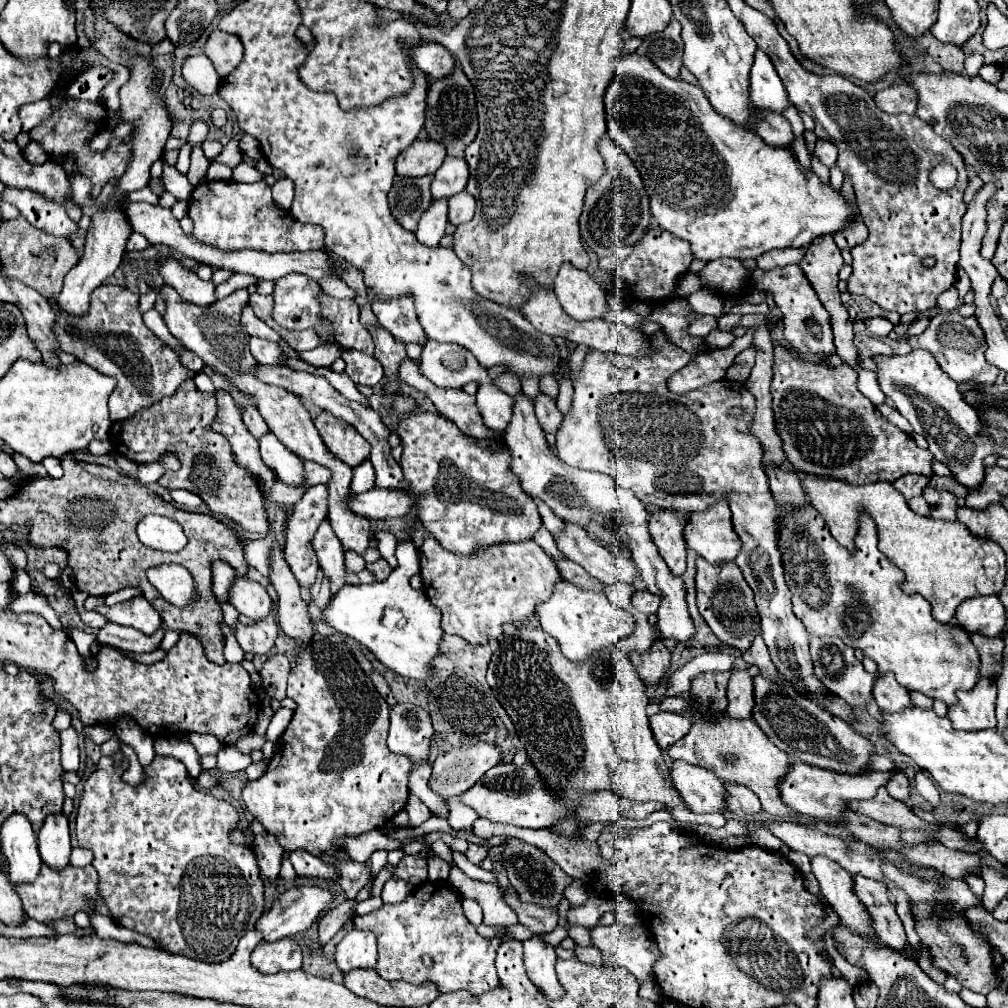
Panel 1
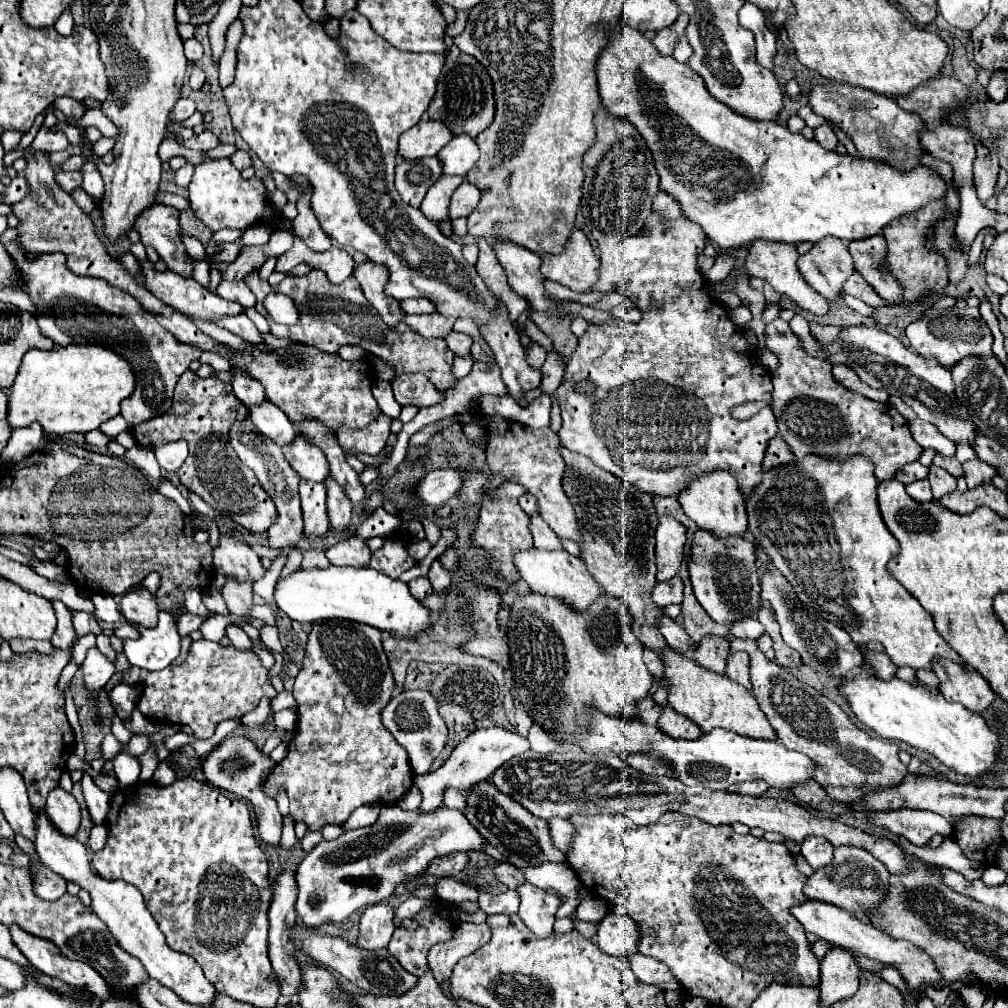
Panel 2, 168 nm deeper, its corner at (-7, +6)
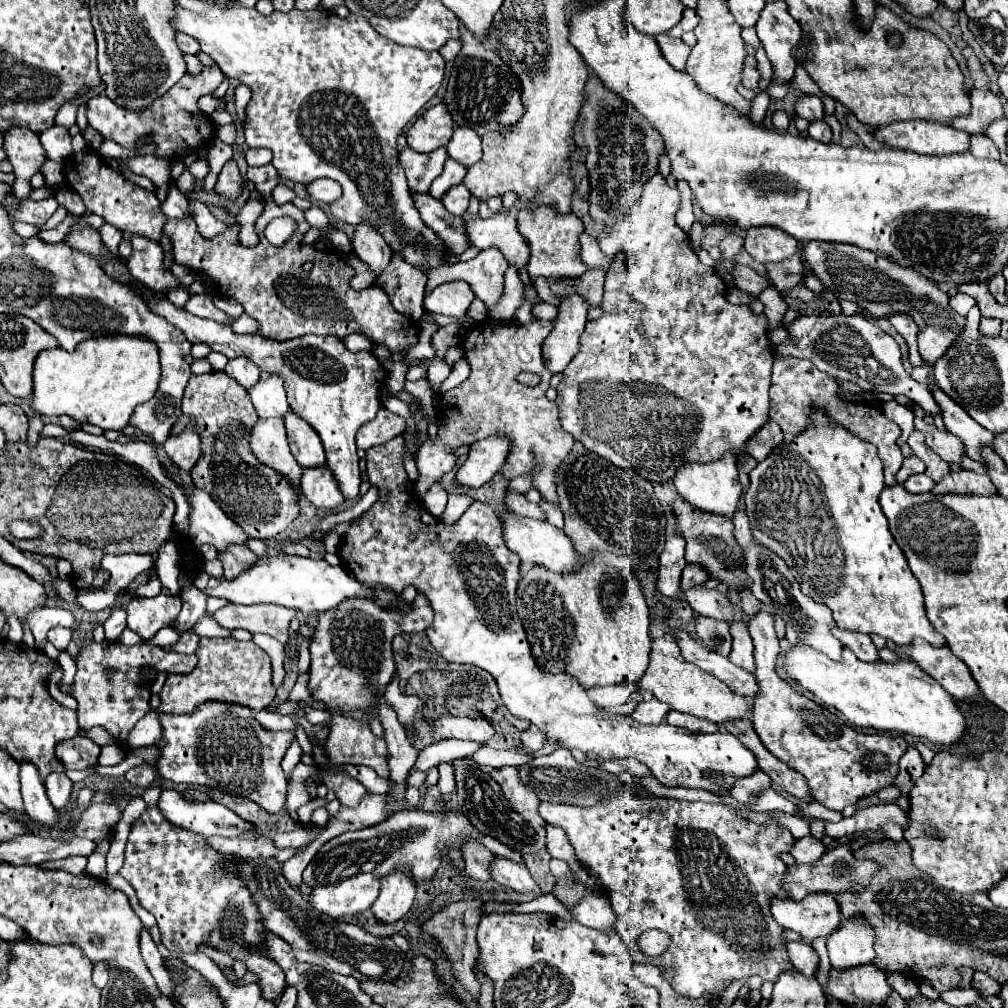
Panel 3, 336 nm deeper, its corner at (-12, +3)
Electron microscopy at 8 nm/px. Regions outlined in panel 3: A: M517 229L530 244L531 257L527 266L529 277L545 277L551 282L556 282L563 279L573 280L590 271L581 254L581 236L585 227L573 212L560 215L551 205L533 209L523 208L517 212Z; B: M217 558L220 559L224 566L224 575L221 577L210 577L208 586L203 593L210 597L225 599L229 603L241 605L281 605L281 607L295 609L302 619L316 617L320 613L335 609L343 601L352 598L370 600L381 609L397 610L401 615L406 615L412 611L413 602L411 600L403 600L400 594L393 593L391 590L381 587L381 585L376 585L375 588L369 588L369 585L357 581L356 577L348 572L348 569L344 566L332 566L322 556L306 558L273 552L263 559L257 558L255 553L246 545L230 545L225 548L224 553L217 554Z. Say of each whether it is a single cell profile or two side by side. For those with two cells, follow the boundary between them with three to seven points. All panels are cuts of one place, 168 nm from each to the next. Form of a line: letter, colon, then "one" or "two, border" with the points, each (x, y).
A: one
B: two, border (257, 558), (254, 563), (236, 578), (229, 580), (222, 576)

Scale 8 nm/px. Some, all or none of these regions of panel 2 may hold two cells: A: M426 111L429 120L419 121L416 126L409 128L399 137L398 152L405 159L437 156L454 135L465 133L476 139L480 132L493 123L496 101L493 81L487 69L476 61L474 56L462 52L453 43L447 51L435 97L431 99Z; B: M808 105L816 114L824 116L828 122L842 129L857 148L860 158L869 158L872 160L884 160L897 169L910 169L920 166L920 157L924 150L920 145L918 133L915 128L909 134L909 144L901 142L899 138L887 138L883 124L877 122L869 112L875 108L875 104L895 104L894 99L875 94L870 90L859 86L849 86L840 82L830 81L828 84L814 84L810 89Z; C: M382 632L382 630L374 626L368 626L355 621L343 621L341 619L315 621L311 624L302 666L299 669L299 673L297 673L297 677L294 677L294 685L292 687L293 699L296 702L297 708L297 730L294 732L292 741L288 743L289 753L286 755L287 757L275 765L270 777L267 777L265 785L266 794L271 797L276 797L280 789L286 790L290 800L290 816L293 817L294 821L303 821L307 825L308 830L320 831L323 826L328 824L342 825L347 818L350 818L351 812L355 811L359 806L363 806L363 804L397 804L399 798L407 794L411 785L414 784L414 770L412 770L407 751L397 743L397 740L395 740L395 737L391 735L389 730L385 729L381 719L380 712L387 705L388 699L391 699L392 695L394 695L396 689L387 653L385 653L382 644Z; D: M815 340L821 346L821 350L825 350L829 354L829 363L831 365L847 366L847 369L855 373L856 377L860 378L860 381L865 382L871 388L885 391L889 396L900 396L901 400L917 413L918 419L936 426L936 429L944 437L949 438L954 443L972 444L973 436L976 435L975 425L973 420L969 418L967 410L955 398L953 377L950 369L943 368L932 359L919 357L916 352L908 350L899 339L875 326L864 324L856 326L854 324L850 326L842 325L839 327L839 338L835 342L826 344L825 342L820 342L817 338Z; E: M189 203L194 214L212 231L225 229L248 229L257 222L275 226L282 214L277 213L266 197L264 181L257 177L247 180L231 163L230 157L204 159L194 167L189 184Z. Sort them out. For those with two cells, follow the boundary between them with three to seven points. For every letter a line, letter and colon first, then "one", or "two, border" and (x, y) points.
A: two, border (429, 119), (442, 121), (453, 135)
B: one
C: one
D: one
E: one

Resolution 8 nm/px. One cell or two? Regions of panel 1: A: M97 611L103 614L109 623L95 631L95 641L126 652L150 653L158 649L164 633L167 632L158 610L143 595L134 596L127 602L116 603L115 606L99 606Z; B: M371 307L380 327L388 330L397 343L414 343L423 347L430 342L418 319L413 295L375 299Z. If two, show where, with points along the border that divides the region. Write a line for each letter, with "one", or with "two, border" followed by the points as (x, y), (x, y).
A: two, border (109, 623), (113, 622), (135, 627), (147, 635), (163, 625)
B: one

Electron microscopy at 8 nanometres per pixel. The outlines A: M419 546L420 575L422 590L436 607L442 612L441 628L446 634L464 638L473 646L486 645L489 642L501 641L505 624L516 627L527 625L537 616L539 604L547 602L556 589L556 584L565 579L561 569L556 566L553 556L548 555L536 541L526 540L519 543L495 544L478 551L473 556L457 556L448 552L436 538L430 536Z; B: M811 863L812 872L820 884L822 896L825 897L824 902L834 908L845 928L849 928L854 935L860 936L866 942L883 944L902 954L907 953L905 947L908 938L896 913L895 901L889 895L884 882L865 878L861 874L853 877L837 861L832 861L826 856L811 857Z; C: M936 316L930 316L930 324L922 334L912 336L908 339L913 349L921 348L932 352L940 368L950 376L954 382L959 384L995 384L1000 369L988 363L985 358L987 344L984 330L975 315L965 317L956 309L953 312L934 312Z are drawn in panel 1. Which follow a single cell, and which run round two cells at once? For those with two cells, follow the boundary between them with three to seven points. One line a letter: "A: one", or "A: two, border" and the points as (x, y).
A: one
B: two, border (853, 877), (852, 887), (871, 916), (871, 929), (881, 943)
C: one

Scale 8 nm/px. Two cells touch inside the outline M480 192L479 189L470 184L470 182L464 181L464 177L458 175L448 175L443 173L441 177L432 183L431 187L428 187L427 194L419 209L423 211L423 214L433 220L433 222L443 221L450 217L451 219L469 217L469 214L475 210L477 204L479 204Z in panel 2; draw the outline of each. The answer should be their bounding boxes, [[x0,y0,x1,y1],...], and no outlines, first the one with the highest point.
[[419,173,464,222],[449,181,480,219]]

